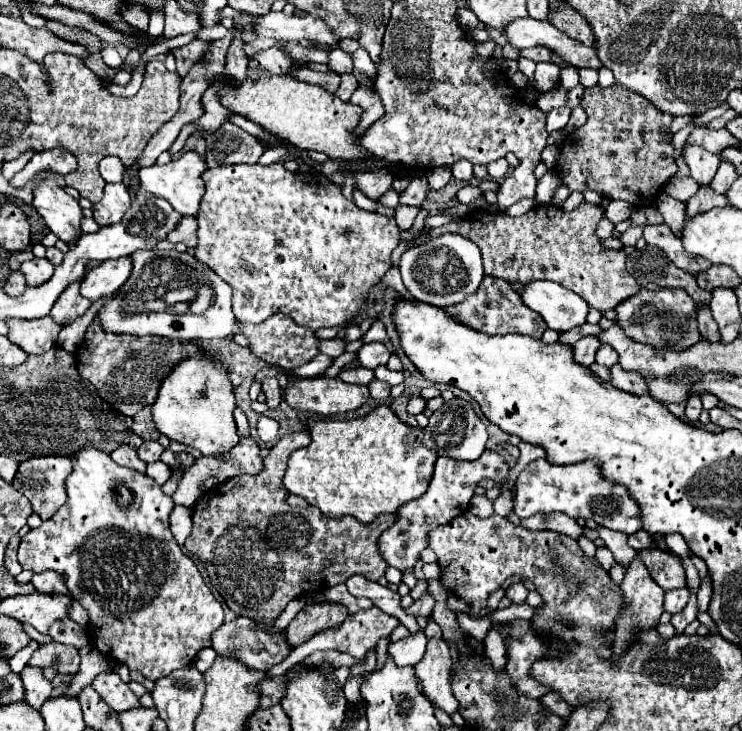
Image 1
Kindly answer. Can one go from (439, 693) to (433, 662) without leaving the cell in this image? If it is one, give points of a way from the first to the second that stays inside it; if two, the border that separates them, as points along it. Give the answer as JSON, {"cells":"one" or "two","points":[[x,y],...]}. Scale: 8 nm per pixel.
{"cells":"one","points":[[434,679]]}

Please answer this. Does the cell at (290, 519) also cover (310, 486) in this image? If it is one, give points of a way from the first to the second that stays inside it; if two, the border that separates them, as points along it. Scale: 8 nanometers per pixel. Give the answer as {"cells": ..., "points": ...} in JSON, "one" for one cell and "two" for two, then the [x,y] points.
{"cells":"two","points":[[310,505],[319,509],[329,518],[352,516],[363,524],[370,524],[381,514],[385,514]]}

